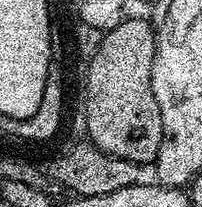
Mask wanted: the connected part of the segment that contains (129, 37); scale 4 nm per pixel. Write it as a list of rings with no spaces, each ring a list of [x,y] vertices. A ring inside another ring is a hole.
[[[121,18],[113,25],[116,31],[104,41],[96,61],[92,66],[92,75],[89,75],[88,93],[88,120],[91,124],[92,135],[101,147],[118,155],[127,156],[128,161],[141,165],[152,165],[156,162],[156,154],[164,140],[164,126],[162,113],[158,109],[158,101],[154,101],[152,88],[152,62],[156,52],[156,30],[151,22],[144,19]]]

